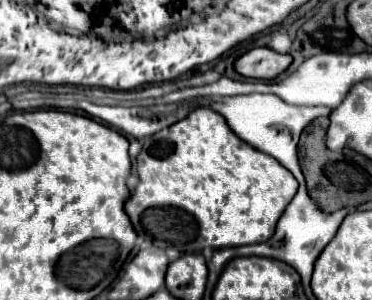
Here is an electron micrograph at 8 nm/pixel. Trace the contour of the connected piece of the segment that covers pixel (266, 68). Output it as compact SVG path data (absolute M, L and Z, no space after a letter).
M254 48L240 56L234 64L236 72L248 78L260 78L260 80L272 80L280 76L288 66L292 64L290 54L278 54L270 48Z

